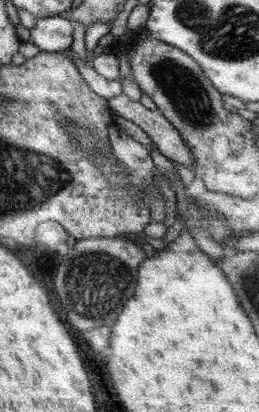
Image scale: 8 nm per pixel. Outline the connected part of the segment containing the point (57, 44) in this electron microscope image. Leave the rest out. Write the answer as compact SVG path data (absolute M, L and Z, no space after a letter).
M59 17L37 18L30 30L30 41L41 51L58 52L72 46L74 22Z

